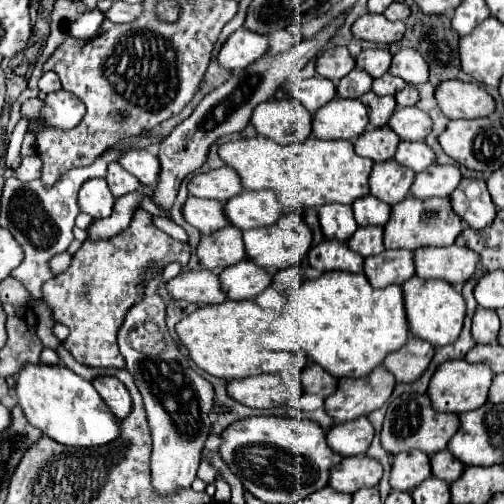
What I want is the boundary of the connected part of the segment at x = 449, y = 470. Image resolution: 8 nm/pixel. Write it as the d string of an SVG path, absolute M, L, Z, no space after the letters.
M442 450L438 454L434 454L430 458L432 462L432 476L452 484L456 478L460 478L462 470L464 470L464 464L458 462L458 458L454 458L448 450Z

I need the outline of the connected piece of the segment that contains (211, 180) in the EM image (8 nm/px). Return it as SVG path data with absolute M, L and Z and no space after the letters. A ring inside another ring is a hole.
M222 166L206 174L196 174L188 184L188 192L196 198L214 198L228 202L242 192L242 182L230 166Z

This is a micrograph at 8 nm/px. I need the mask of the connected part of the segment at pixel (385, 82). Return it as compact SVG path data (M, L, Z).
M384 74L374 80L372 92L376 92L378 96L396 96L398 90L402 90L404 86L406 86L406 82L402 78L396 78L392 74Z

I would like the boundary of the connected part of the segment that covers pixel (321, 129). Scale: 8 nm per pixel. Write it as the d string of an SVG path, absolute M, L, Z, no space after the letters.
M342 100L322 106L312 118L312 132L320 140L350 140L354 142L368 126L368 112L360 100Z

